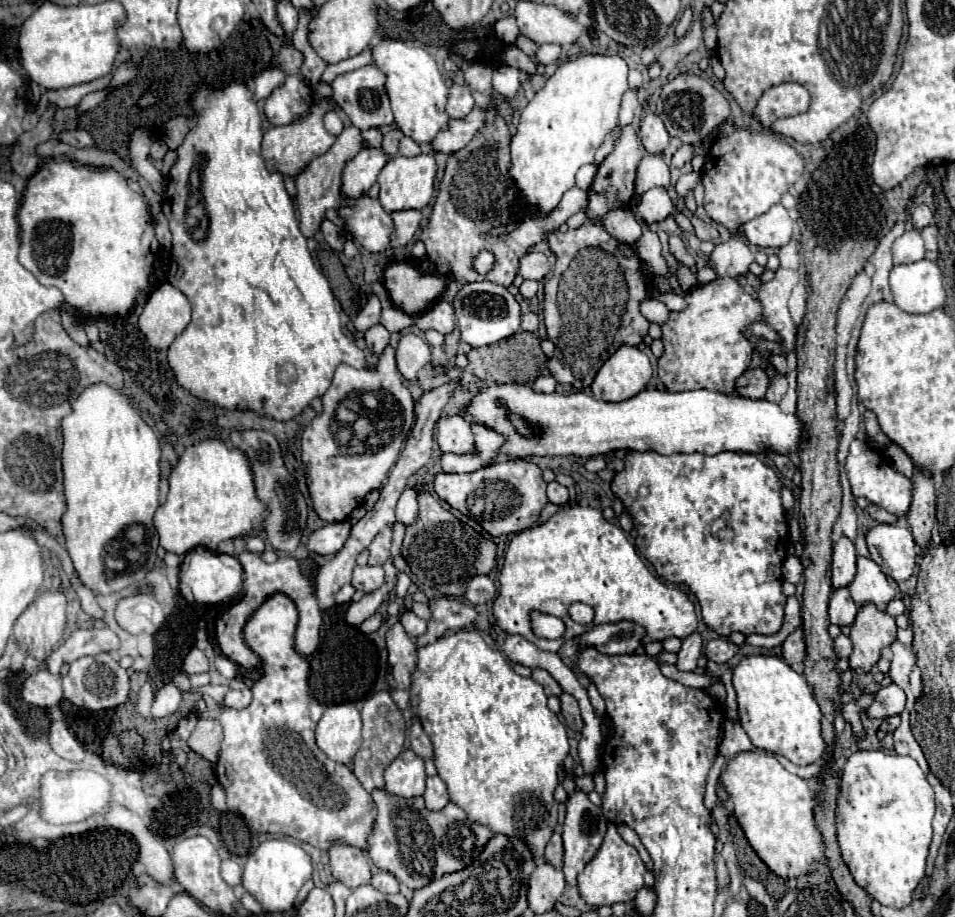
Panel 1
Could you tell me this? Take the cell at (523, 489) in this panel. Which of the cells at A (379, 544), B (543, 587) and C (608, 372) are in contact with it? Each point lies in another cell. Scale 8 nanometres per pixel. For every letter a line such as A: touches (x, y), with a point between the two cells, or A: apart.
A: apart
B: touches (521, 531)
C: apart

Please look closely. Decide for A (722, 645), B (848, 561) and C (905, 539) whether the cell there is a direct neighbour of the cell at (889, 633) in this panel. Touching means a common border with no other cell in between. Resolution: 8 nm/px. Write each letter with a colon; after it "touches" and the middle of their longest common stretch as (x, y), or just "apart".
A: apart
B: apart
C: apart

